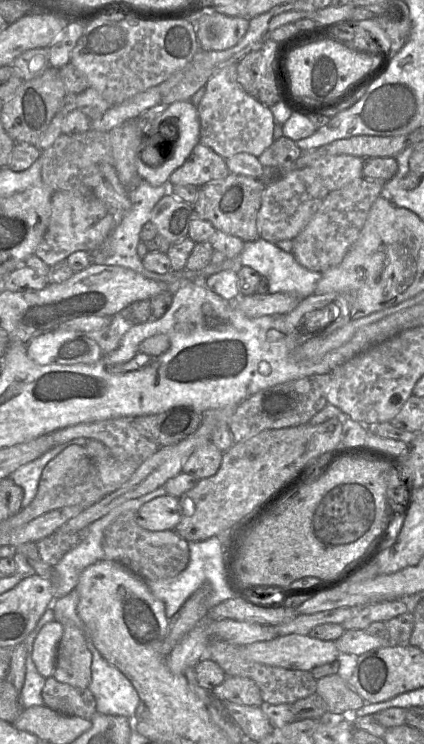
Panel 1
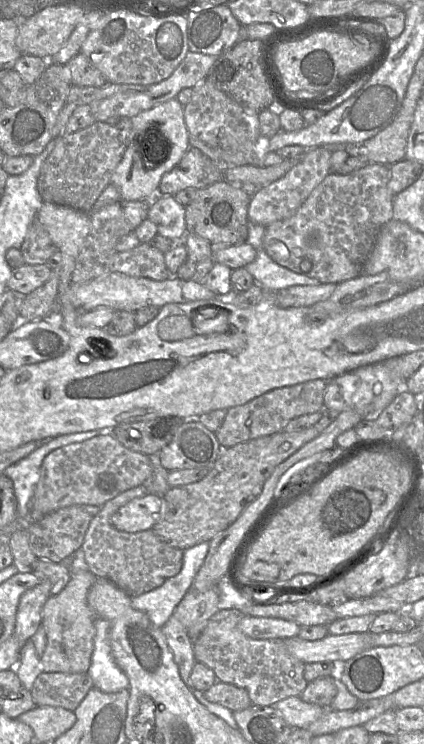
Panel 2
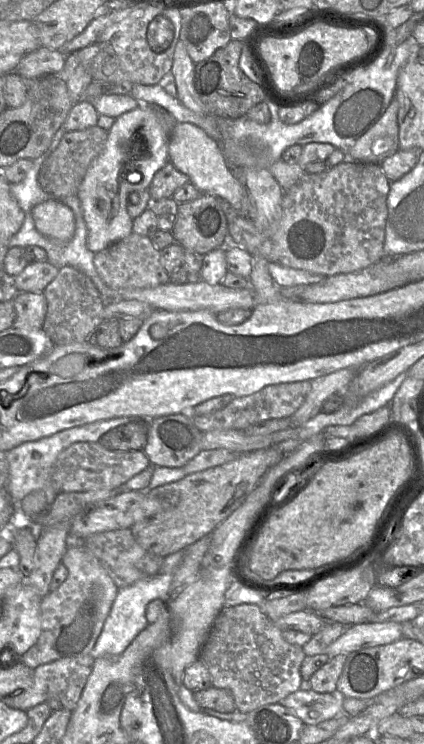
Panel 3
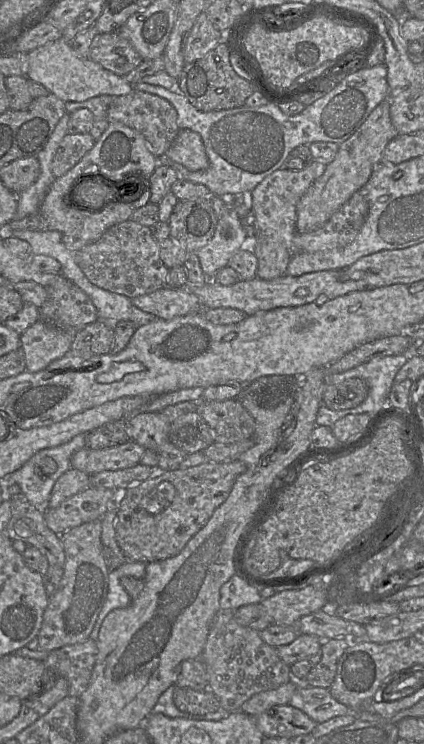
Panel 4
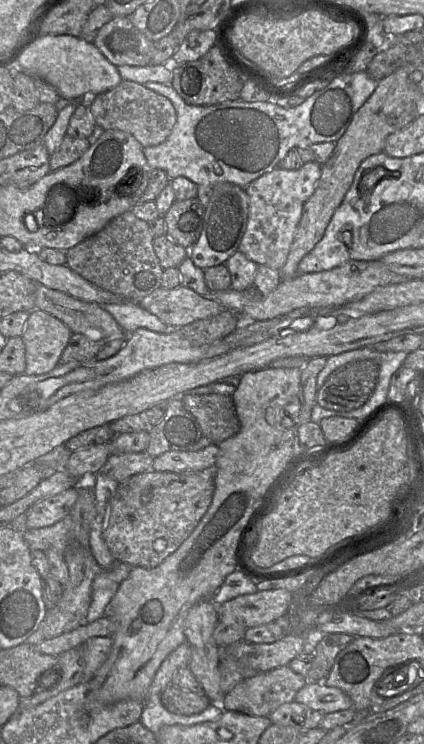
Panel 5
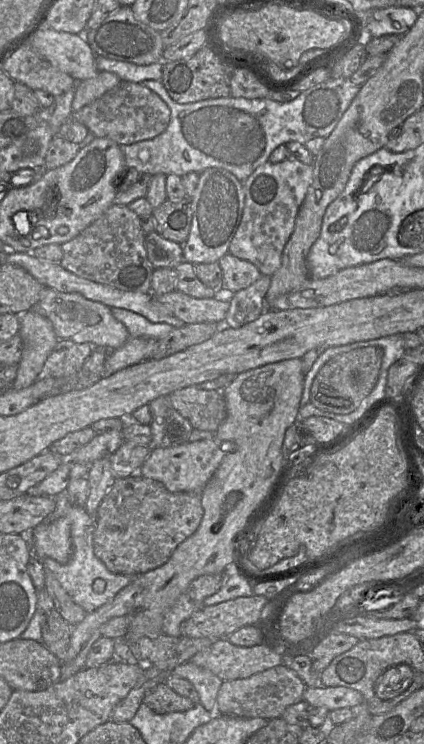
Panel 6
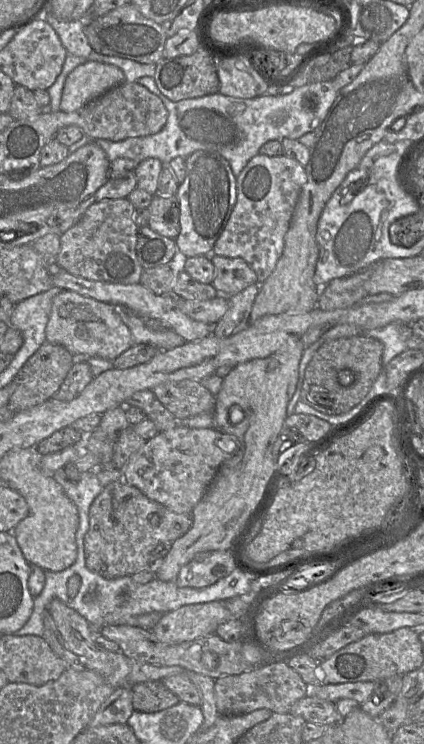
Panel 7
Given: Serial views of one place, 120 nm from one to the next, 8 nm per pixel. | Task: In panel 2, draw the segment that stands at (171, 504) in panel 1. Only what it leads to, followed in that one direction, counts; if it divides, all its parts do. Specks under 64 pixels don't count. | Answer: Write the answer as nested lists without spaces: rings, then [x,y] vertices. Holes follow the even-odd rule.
[[[147,494],[132,499],[112,516],[112,525],[120,531],[135,533],[150,530],[161,517],[162,496]]]

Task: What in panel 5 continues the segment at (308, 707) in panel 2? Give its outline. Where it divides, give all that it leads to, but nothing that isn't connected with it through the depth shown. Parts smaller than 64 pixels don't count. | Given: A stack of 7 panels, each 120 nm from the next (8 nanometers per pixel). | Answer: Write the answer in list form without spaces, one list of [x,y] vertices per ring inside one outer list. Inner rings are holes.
[[[308,682],[297,692],[293,702],[302,703],[324,714],[353,709],[352,700],[346,693],[323,682]]]

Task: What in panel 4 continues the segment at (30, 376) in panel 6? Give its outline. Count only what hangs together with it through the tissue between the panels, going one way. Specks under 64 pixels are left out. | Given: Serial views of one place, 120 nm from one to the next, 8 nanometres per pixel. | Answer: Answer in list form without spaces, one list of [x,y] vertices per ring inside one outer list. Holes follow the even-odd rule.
[[[41,319],[20,335],[26,370],[38,372],[49,363],[65,355],[71,346],[73,334]]]

